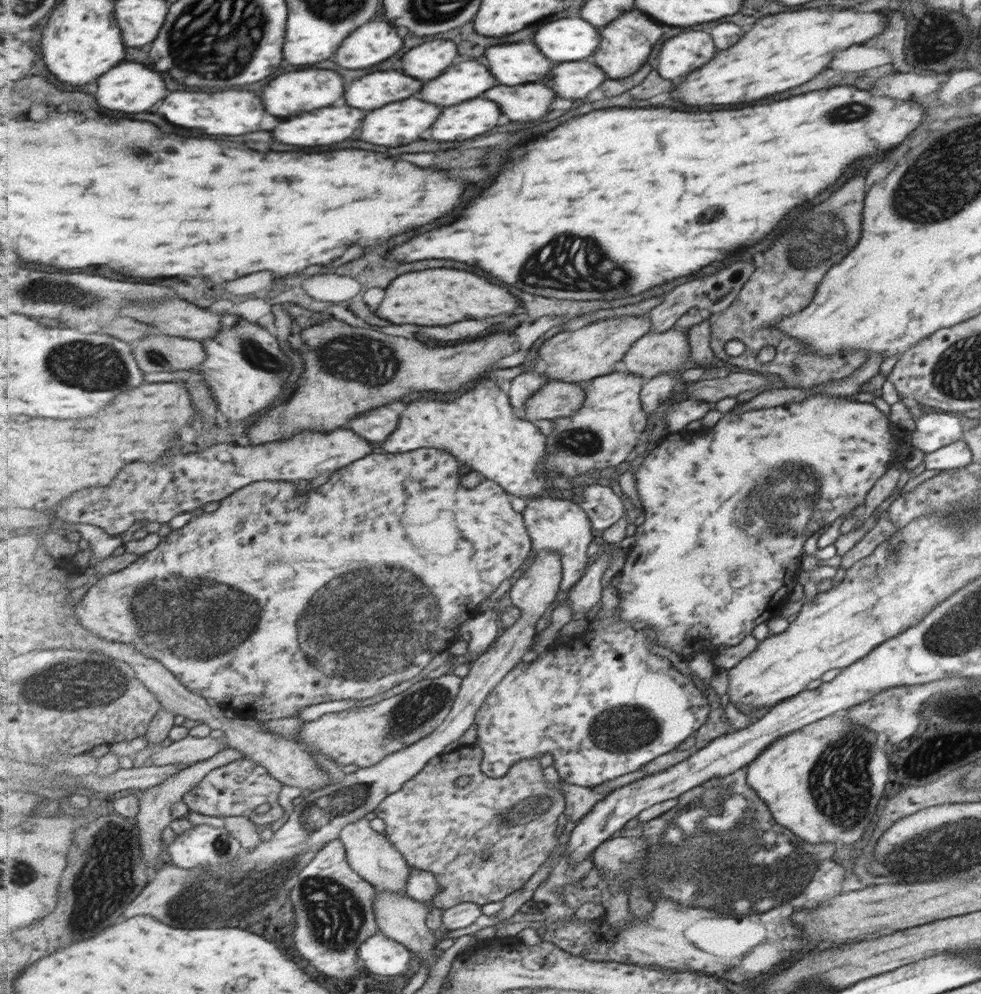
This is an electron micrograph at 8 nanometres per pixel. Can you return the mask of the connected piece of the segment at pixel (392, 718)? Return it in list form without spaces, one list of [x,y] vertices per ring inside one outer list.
[[[462,676],[421,679],[403,693],[364,707],[329,713],[302,724],[298,742],[306,742],[312,752],[326,754],[344,768],[356,764],[360,768],[375,766],[386,756],[399,752],[433,733],[454,708],[462,689]]]

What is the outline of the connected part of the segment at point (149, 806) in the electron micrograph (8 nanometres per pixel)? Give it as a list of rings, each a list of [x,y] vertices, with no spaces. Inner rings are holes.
[[[225,748],[225,750],[218,752],[213,758],[204,760],[181,769],[177,775],[169,777],[164,783],[152,786],[149,790],[141,793],[139,797],[139,812],[135,816],[140,828],[140,839],[142,842],[142,849],[144,852],[145,860],[148,862],[149,872],[153,872],[153,868],[157,866],[157,856],[165,851],[161,836],[163,830],[167,826],[171,826],[174,820],[171,817],[171,806],[184,800],[184,796],[191,792],[212,770],[221,768],[227,764],[231,764],[237,760],[244,759],[245,756],[235,750],[235,748]]]

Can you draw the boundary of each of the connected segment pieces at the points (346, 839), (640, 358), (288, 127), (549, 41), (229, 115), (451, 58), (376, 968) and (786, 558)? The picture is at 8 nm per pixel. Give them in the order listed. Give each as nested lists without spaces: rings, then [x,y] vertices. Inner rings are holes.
[[[361,818],[356,823],[348,824],[344,834],[339,838],[346,846],[347,857],[350,865],[367,882],[370,882],[379,891],[399,893],[404,897],[406,894],[408,878],[412,871],[403,853],[390,841],[386,833],[377,832],[372,826],[369,818]]]
[[[669,328],[661,333],[649,332],[634,342],[614,372],[625,371],[650,380],[667,371],[681,371],[687,358],[686,334]]]
[[[329,106],[327,110],[315,110],[315,114],[303,114],[299,118],[291,118],[279,124],[279,128],[273,130],[273,136],[283,144],[295,144],[295,146],[329,146],[343,140],[353,138],[361,130],[361,124],[365,120],[365,110],[351,108],[351,106]]]
[[[563,18],[545,24],[535,42],[553,62],[583,61],[597,52],[600,31],[583,18]]]
[[[173,92],[167,96],[167,102],[161,104],[159,114],[163,114],[169,122],[185,126],[185,128],[199,128],[205,134],[227,134],[227,136],[239,136],[261,130],[261,122],[265,118],[265,104],[263,100],[253,92],[217,92],[217,94],[205,94],[205,92]]]
[[[433,40],[409,50],[403,58],[405,74],[419,80],[439,78],[459,56],[453,40]]]
[[[382,931],[371,936],[358,955],[363,966],[375,976],[407,975],[416,963],[415,954]]]
[[[818,394],[775,407],[738,413],[730,410],[697,438],[683,440],[671,437],[661,440],[635,473],[636,488],[646,521],[637,528],[636,543],[627,549],[626,563],[619,574],[621,579],[617,588],[620,606],[616,618],[625,619],[631,624],[646,622],[655,643],[669,648],[685,660],[689,660],[695,653],[707,653],[712,659],[717,654],[717,646],[729,646],[730,650],[732,646],[740,646],[747,634],[755,634],[755,626],[759,626],[768,617],[777,615],[788,602],[792,588],[799,582],[799,575],[804,571],[801,570],[801,558],[807,554],[807,538],[819,534],[819,529],[826,529],[841,515],[867,506],[867,498],[871,498],[871,494],[875,494],[875,486],[887,478],[887,470],[898,463],[904,464],[907,458],[911,458],[912,445],[905,441],[904,435],[907,433],[895,428],[885,414],[870,402]]]

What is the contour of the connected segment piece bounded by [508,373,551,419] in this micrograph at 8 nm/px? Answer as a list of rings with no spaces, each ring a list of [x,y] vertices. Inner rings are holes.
[[[523,373],[514,377],[510,383],[510,401],[519,418],[526,419],[526,402],[551,378],[543,373]]]

